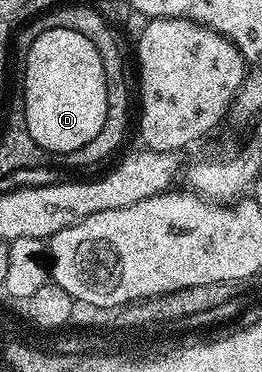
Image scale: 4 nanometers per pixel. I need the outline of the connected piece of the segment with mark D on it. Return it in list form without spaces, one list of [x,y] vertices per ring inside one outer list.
[[[54,28],[42,32],[23,55],[24,111],[30,136],[45,152],[63,156],[90,144],[106,120],[106,76],[98,48],[82,32]]]

